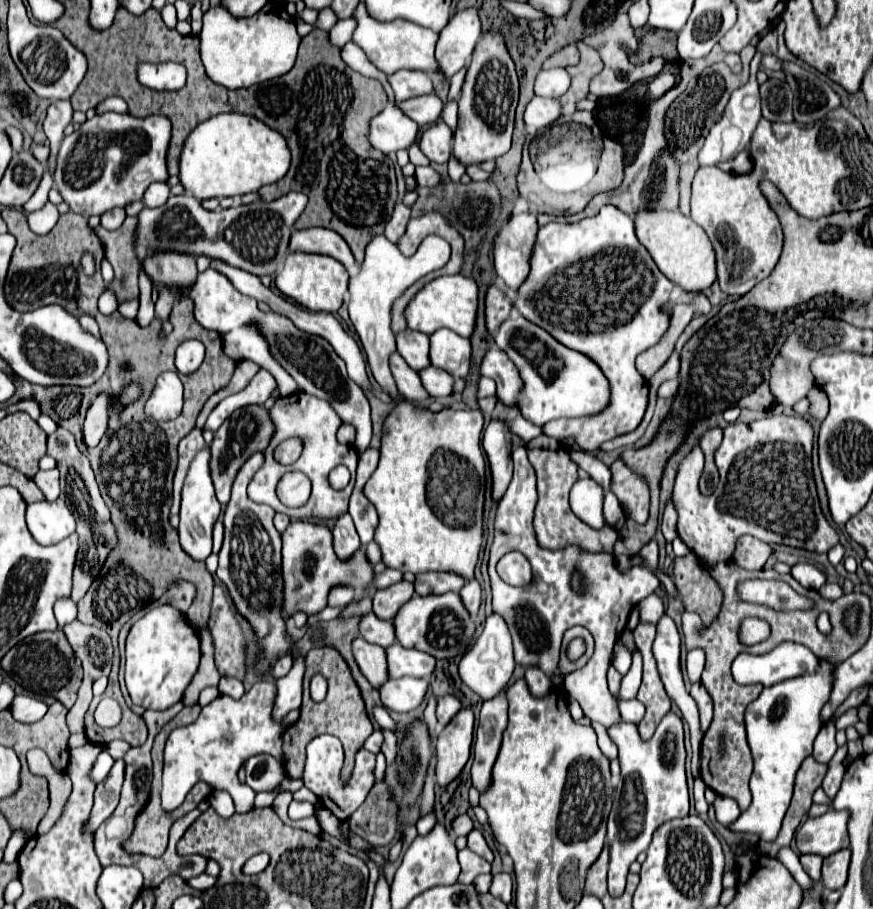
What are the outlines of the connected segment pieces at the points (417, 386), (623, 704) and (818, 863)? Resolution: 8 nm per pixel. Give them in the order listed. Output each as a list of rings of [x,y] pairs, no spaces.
[[[397,352],[391,356],[391,372],[395,376],[397,388],[399,392],[411,400],[411,402],[423,402],[427,400],[427,392],[423,390],[423,382],[419,380],[419,374],[413,368],[407,368],[403,356],[399,356]]]
[[[621,700],[618,701],[618,708],[621,710],[621,720],[625,722],[641,722],[641,718],[645,716],[645,706],[639,700]]]
[[[807,854],[807,856],[799,856],[799,860],[801,860],[803,870],[811,876],[811,880],[813,880],[815,884],[821,884],[821,866],[823,866],[823,858]]]

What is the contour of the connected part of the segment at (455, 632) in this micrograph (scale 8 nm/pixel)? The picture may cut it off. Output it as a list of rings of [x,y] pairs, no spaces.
[[[447,592],[441,596],[413,596],[395,616],[393,620],[397,640],[405,648],[415,648],[427,652],[435,658],[455,658],[471,648],[477,624],[473,622],[467,608],[463,608],[463,600],[455,592]]]

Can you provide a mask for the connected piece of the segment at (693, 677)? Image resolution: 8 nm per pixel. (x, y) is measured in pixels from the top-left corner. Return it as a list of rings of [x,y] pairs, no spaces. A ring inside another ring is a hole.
[[[701,648],[691,650],[691,652],[687,654],[687,664],[685,664],[685,668],[687,668],[687,678],[689,678],[691,682],[697,682],[699,676],[703,674],[703,672],[701,672],[703,666],[705,666],[705,652],[703,652]]]

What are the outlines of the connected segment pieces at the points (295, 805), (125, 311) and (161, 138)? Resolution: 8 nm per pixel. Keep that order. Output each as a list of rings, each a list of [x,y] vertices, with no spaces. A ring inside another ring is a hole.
[[[293,800],[293,802],[289,804],[289,818],[291,818],[291,820],[309,818],[309,816],[315,816],[315,818],[317,818],[315,806],[313,806],[311,802],[299,802],[299,800]]]
[[[129,300],[129,302],[119,304],[119,312],[129,320],[137,318],[137,310],[139,310],[139,300]]]
[[[103,112],[97,114],[81,124],[79,130],[63,138],[59,158],[57,158],[57,172],[55,184],[63,196],[63,200],[71,206],[71,212],[81,216],[103,214],[115,206],[127,206],[129,202],[143,200],[145,190],[151,182],[167,182],[167,148],[171,142],[171,122],[163,116],[147,116],[135,118],[131,114],[117,114],[117,112]]]

